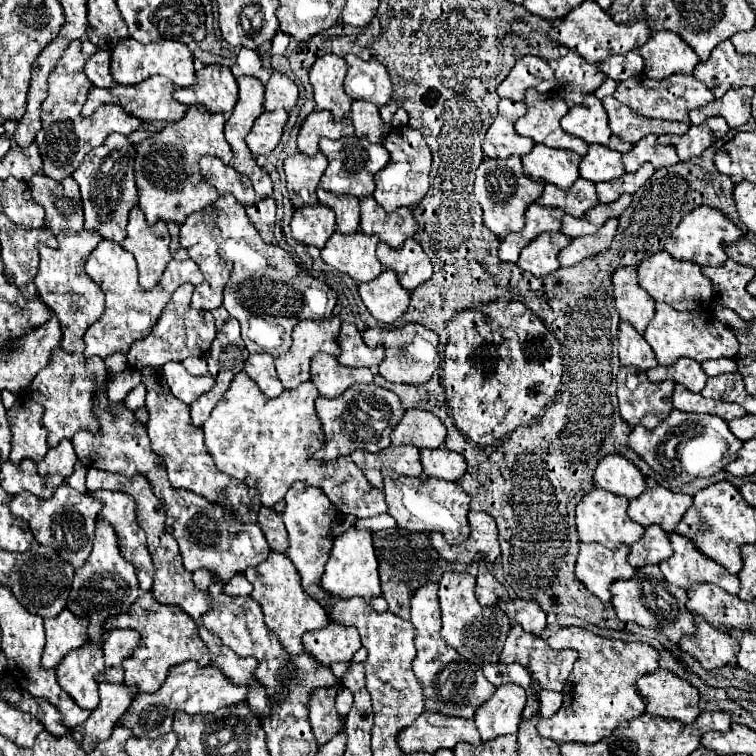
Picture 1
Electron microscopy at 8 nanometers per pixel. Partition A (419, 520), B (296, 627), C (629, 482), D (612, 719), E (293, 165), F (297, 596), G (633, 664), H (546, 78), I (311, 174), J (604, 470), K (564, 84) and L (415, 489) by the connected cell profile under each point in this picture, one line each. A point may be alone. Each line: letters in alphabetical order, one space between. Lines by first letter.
A L
B F
C J
D G
E I
H
K

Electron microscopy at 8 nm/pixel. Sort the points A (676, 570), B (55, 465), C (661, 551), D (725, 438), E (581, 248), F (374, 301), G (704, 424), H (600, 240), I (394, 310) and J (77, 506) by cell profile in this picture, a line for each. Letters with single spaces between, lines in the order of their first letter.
A
B
C
D G
E H
F I
J

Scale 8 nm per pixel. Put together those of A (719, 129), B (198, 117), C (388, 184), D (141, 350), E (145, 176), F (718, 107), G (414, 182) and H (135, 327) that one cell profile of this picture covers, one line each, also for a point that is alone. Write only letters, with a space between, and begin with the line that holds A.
A
B E
C G
D
F
H

